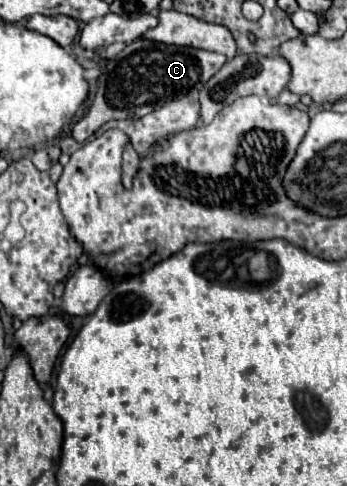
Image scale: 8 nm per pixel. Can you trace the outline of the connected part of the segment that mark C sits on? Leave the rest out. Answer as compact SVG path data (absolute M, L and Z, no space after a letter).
M137 39L129 43L115 59L107 63L97 85L97 93L91 101L87 115L83 115L71 129L71 137L77 143L85 143L103 123L115 119L139 119L163 103L177 99L185 93L199 93L199 89L223 67L227 61L221 53L211 53L193 47L175 47Z

